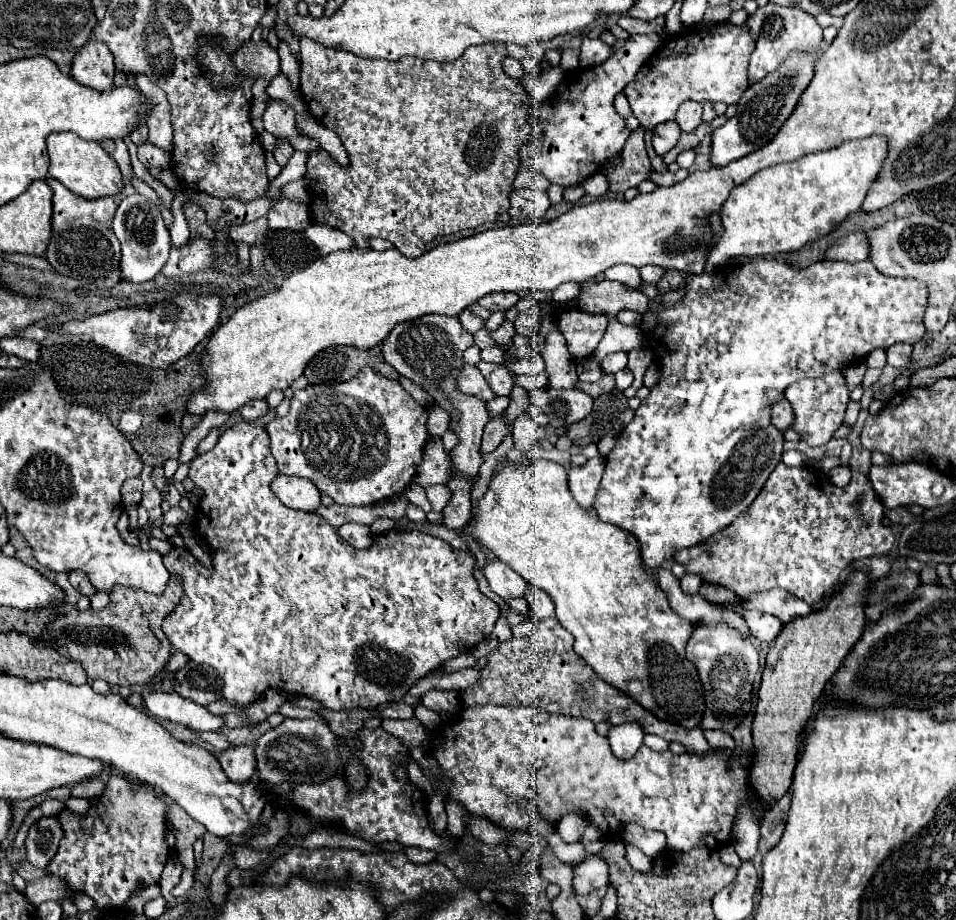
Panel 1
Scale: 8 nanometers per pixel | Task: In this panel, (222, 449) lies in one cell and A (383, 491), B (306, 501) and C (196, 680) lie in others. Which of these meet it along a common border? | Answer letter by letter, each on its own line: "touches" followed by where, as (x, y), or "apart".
A: touches (270, 450)
B: touches (282, 501)
C: touches (215, 673)

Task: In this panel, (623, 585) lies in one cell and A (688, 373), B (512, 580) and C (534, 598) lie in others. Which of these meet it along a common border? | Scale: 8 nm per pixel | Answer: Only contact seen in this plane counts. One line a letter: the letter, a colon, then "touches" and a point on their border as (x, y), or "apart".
A: touches (627, 531)
B: touches (513, 570)
C: touches (547, 595)

